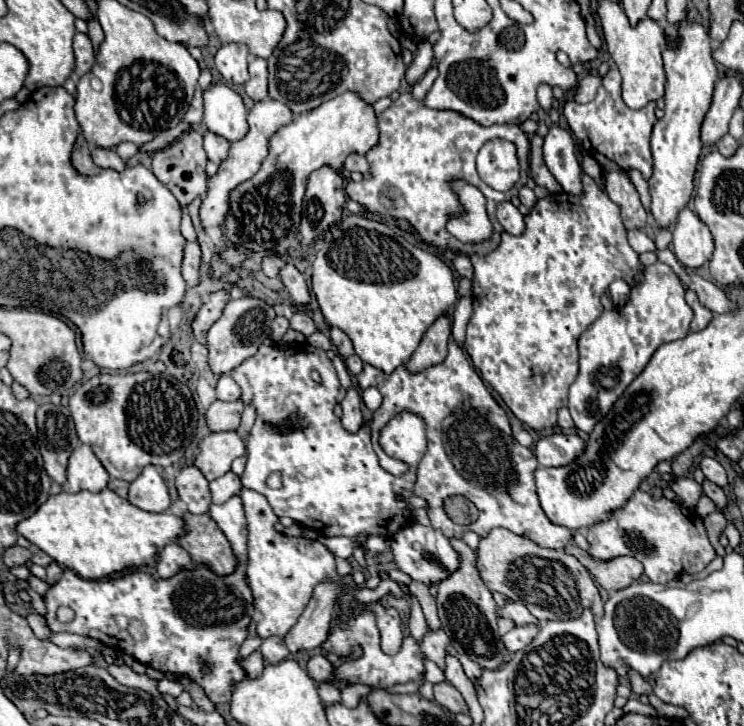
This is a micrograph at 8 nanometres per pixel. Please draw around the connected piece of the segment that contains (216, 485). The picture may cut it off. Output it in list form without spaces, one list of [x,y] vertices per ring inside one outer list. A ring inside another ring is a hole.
[[[230,471],[210,483],[210,493],[212,493],[212,503],[226,503],[232,495],[240,493],[240,479]]]

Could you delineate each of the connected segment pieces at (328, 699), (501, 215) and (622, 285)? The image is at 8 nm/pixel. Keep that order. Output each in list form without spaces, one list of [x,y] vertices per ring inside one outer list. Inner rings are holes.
[[[320,683],[318,691],[320,691],[320,697],[322,697],[322,701],[324,701],[326,707],[330,707],[330,705],[334,705],[334,703],[340,701],[340,691],[334,685],[330,685],[330,683]]]
[[[510,201],[498,205],[496,215],[498,215],[498,221],[500,221],[500,225],[504,227],[506,233],[510,233],[510,235],[522,235],[524,233],[524,229],[526,229],[524,217]]]
[[[618,279],[610,285],[610,297],[612,297],[614,307],[622,307],[628,301],[628,295],[630,295],[630,287],[626,281]]]

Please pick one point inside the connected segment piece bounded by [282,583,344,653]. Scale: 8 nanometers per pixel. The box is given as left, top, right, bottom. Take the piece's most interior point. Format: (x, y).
(311, 629)

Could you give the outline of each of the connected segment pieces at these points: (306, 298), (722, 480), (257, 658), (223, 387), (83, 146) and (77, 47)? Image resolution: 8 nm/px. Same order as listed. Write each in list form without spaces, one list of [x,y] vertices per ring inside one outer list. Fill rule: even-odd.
[[[286,265],[280,271],[280,277],[282,277],[282,283],[284,283],[286,291],[290,293],[292,301],[296,305],[308,305],[310,303],[310,293],[308,293],[308,287],[306,287],[306,281],[294,265]]]
[[[704,457],[704,459],[700,461],[700,469],[702,469],[704,477],[706,477],[708,481],[712,481],[714,485],[718,485],[718,487],[726,487],[726,485],[728,485],[728,481],[726,481],[726,471],[724,471],[724,467],[722,467],[716,459]]]
[[[254,651],[248,659],[242,661],[242,669],[246,673],[248,679],[256,679],[262,675],[262,669],[264,669],[264,659],[262,659],[262,653],[260,651]]]
[[[222,375],[216,385],[216,399],[220,399],[220,401],[240,399],[240,385],[230,375]]]
[[[80,133],[76,139],[76,145],[74,145],[74,151],[72,151],[72,165],[84,175],[96,175],[96,173],[100,173],[100,167],[94,165],[88,147],[90,147],[88,141]]]
[[[84,33],[74,35],[74,61],[76,61],[74,75],[78,75],[78,77],[88,73],[94,65],[94,49],[92,49],[88,35],[84,35]]]

